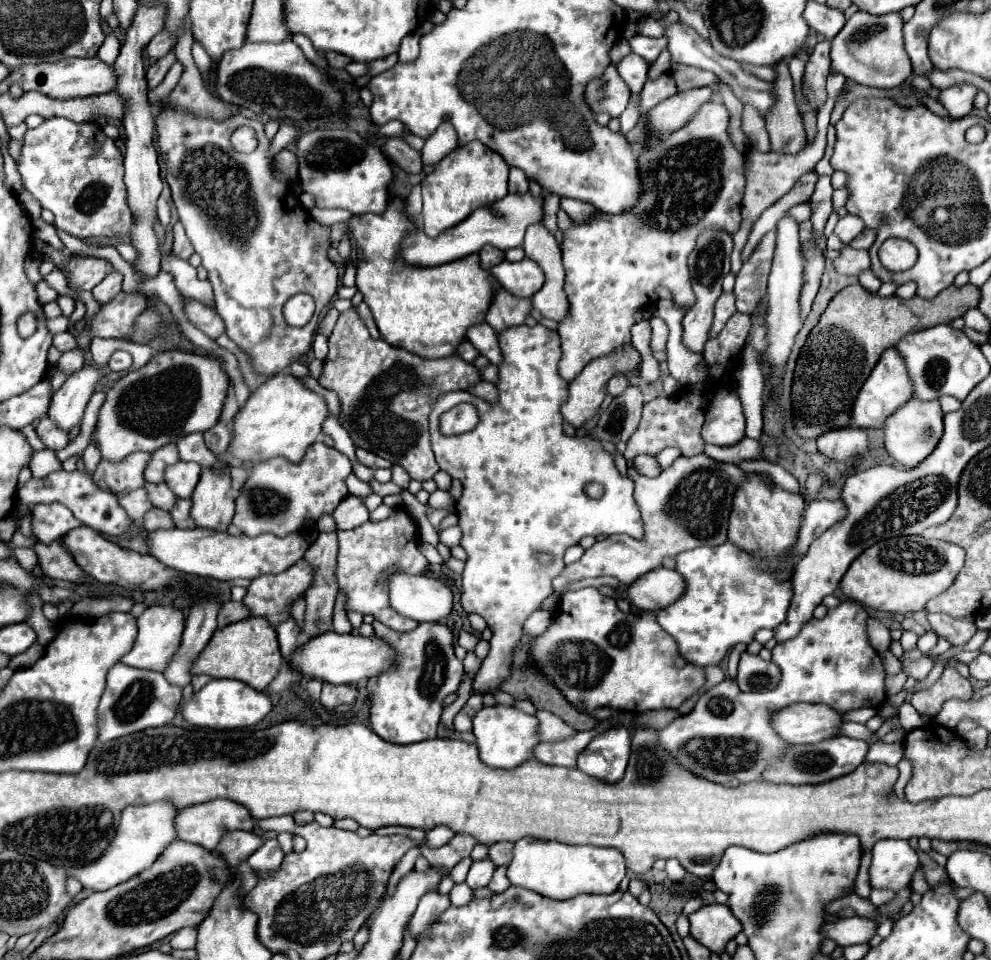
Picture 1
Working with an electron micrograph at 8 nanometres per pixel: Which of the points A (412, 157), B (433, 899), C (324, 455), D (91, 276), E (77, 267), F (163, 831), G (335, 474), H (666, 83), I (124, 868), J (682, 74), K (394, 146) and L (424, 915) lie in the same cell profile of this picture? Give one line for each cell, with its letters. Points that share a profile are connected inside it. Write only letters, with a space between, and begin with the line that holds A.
A K
B L
C G
D E
F I
H
J

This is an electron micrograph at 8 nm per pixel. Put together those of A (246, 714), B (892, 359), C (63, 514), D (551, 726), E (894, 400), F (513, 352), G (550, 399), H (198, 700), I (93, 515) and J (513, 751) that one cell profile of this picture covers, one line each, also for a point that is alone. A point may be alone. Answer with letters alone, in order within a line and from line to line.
A H
B E
C
D
F G
I
J

